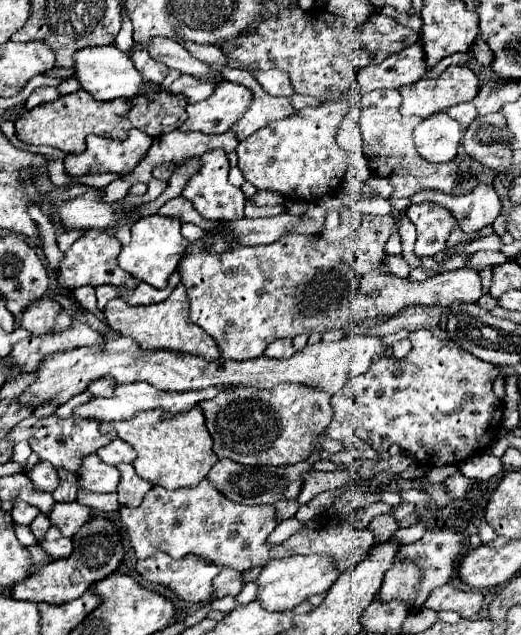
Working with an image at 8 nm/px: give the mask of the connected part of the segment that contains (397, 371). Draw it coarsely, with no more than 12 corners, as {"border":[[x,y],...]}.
{"border":[[425,329],[331,397],[321,437],[459,463],[499,427],[499,367]]}

